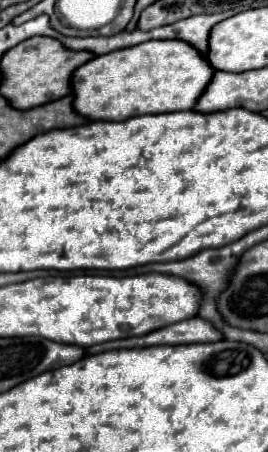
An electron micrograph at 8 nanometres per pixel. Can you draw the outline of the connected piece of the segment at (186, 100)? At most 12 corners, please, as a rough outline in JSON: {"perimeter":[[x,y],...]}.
{"perimeter":[[181,40],[95,56],[71,76],[89,120],[191,110],[213,76]]}

